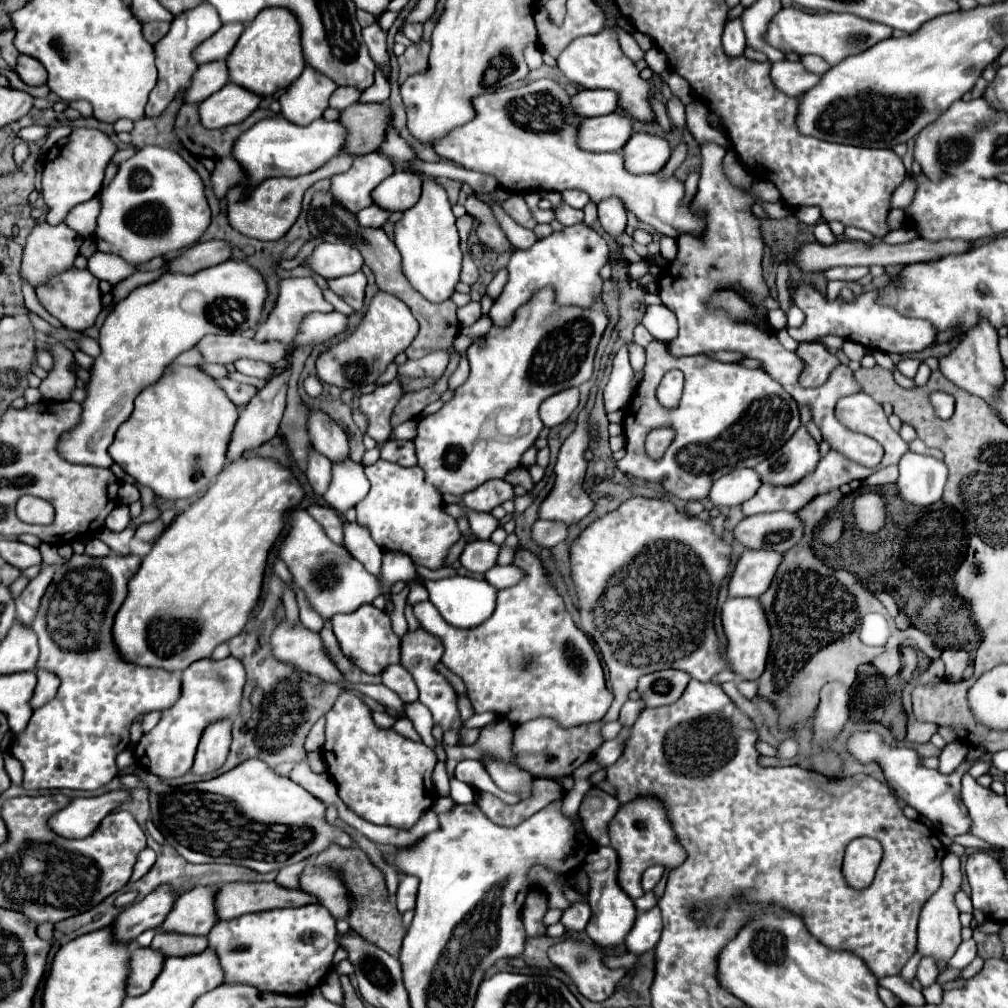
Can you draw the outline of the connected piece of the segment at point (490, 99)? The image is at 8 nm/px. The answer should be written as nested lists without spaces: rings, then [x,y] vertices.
[[[538,79],[520,89],[506,89],[500,87],[494,93],[478,95],[472,99],[472,107],[476,111],[474,119],[468,121],[464,127],[454,127],[444,139],[436,139],[432,143],[434,151],[440,157],[446,157],[466,169],[480,171],[494,175],[502,189],[516,191],[520,195],[530,191],[564,191],[564,189],[580,189],[586,191],[594,203],[606,197],[620,197],[628,211],[632,211],[640,221],[652,225],[664,237],[678,237],[682,233],[698,233],[704,227],[704,221],[692,215],[690,205],[680,207],[680,199],[684,197],[684,183],[678,179],[660,179],[658,175],[632,175],[624,169],[624,159],[620,153],[588,153],[576,147],[574,143],[574,129],[580,125],[582,117],[576,115],[568,105],[568,93],[552,79]]]

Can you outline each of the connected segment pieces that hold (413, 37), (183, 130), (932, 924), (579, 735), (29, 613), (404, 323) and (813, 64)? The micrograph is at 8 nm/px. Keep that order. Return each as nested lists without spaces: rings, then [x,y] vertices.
[[[406,23],[402,25],[402,33],[410,39],[410,41],[420,41],[420,35],[422,35],[422,25],[420,23]]]
[[[182,105],[176,115],[174,133],[192,155],[220,159],[230,157],[232,145],[238,139],[238,135],[264,117],[274,117],[274,113],[270,109],[256,109],[248,119],[244,119],[238,125],[228,125],[224,131],[222,129],[210,131],[204,129],[198,121],[198,105]]]
[[[948,853],[942,861],[942,871],[944,871],[944,879],[940,889],[926,901],[922,913],[920,913],[920,923],[918,923],[918,953],[922,957],[932,957],[938,965],[938,971],[944,971],[948,961],[952,959],[952,955],[956,953],[958,945],[962,943],[960,937],[960,919],[958,919],[958,909],[954,905],[954,893],[960,889],[960,859],[954,853]]]
[[[532,719],[528,723],[522,723],[514,729],[514,741],[512,741],[512,753],[514,763],[522,769],[528,769],[534,777],[564,777],[572,775],[574,769],[578,769],[584,761],[592,757],[592,753],[602,745],[600,737],[602,723],[590,723],[580,727],[562,729],[552,719]]]
[[[42,565],[40,573],[30,579],[30,583],[26,585],[26,589],[20,593],[20,597],[16,599],[16,617],[20,619],[20,623],[26,623],[30,625],[36,611],[38,611],[38,605],[40,605],[40,599],[48,587],[48,583],[52,581],[52,575],[56,571],[56,565]]]
[[[378,291],[372,297],[370,307],[364,313],[356,331],[348,339],[330,347],[326,353],[318,357],[316,361],[318,377],[340,389],[352,389],[354,385],[358,385],[358,379],[378,379],[386,371],[386,367],[394,361],[394,357],[412,345],[416,335],[418,323],[414,315],[408,311],[408,307],[400,299],[384,291]]]
[[[802,55],[802,63],[808,71],[814,71],[816,75],[822,75],[830,69],[830,65],[824,63],[824,59],[820,59],[818,55]]]

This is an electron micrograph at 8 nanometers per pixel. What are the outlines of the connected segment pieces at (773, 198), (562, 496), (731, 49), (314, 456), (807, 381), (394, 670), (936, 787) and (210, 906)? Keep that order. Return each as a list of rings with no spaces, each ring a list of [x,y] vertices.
[[[756,181],[752,187],[754,187],[754,193],[768,203],[778,203],[782,199],[780,191],[776,191],[776,185],[772,185],[770,181]]]
[[[582,411],[580,417],[578,417],[576,429],[568,435],[568,439],[560,447],[558,461],[556,461],[556,467],[554,467],[554,487],[550,489],[550,493],[546,495],[546,499],[538,507],[538,517],[540,519],[552,519],[552,521],[562,521],[566,525],[574,525],[592,511],[594,501],[582,489],[582,477],[586,473],[584,451],[586,451],[588,443],[590,443],[590,421],[588,421],[588,413]]]
[[[734,19],[726,25],[724,35],[722,35],[722,47],[724,47],[724,53],[730,59],[744,55],[746,41],[744,41],[744,31],[742,31],[742,25],[740,25],[740,19]]]
[[[310,449],[306,477],[308,477],[314,493],[324,495],[324,491],[328,489],[328,483],[330,483],[330,475],[332,475],[332,463],[328,463],[328,459],[324,459],[324,455],[320,455],[318,451]]]
[[[800,343],[796,353],[804,359],[804,371],[800,373],[802,387],[818,387],[822,385],[830,371],[840,363],[824,345],[820,343]]]
[[[390,665],[384,669],[382,683],[390,687],[404,703],[414,703],[418,699],[418,687],[412,675],[402,665]]]
[[[854,733],[848,741],[848,749],[856,755],[858,761],[868,763],[868,761],[876,761],[882,765],[884,775],[888,779],[888,785],[894,789],[894,793],[898,793],[900,799],[904,799],[908,805],[912,805],[920,815],[928,817],[936,829],[940,829],[940,835],[944,841],[952,841],[954,835],[962,835],[968,833],[970,829],[970,817],[968,817],[968,809],[962,803],[960,797],[960,779],[962,775],[968,771],[968,767],[978,761],[978,757],[982,757],[986,753],[984,747],[970,747],[968,751],[968,761],[964,761],[954,773],[950,775],[940,775],[936,769],[926,769],[920,765],[920,757],[916,755],[914,749],[906,749],[906,747],[890,747],[886,743],[882,743],[882,739],[876,733]]]
[[[194,887],[192,891],[176,897],[170,913],[156,931],[180,935],[208,935],[216,923],[214,887]]]

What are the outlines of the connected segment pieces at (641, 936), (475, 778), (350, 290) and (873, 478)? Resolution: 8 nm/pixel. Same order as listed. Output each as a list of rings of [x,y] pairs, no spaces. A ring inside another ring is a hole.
[[[652,907],[648,911],[638,911],[634,927],[630,929],[630,933],[626,937],[626,947],[630,953],[642,955],[660,941],[660,935],[662,935],[660,909]]]
[[[460,761],[456,765],[456,779],[458,781],[464,781],[466,785],[470,785],[474,791],[486,791],[486,793],[492,793],[496,797],[500,797],[504,803],[518,803],[520,799],[516,799],[514,795],[508,795],[504,791],[500,791],[490,775],[486,773],[486,769],[482,767],[482,763],[468,763],[468,761]]]
[[[362,271],[346,275],[346,277],[338,277],[338,279],[330,279],[328,281],[330,289],[342,297],[354,311],[360,311],[364,307],[364,295],[366,295],[366,275]]]
[[[896,465],[880,469],[865,480],[865,484],[871,487],[895,483],[898,479],[898,467]]]

